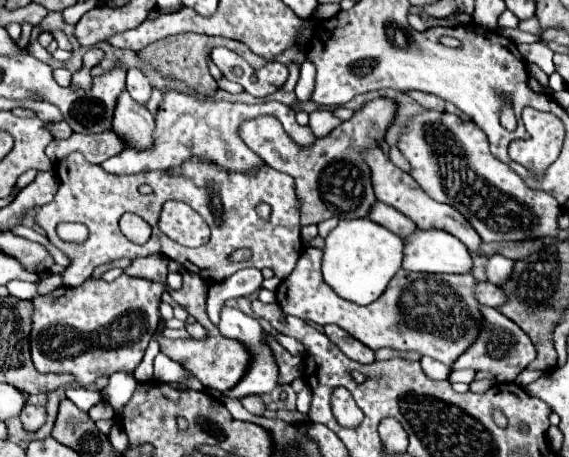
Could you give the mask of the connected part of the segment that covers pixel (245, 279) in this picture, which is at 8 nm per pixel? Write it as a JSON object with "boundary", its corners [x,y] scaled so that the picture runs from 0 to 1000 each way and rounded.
{"boundary":[[[425,589],[415,593],[408,606],[387,619],[374,619],[366,632],[364,687],[378,711],[387,702],[387,681],[401,654],[432,650],[457,632],[464,606],[453,589]]]}

